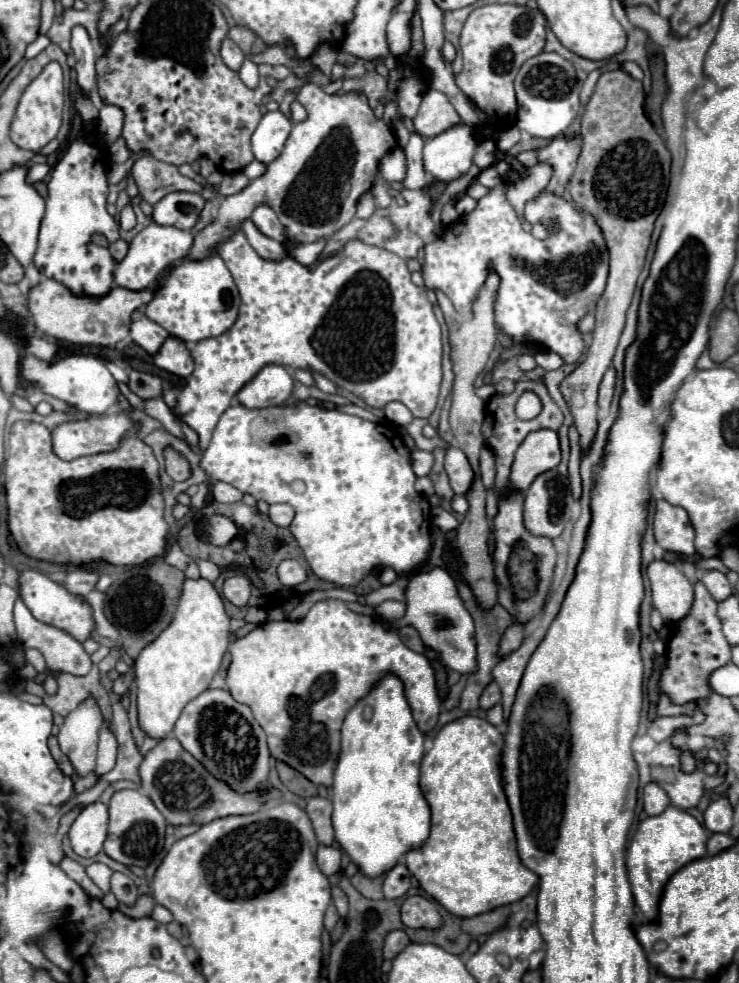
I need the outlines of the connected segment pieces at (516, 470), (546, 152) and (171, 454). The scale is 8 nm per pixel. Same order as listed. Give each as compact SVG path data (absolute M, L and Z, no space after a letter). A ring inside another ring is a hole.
M536 430L526 436L526 440L520 444L516 452L510 474L510 486L526 492L538 474L548 472L558 464L560 464L558 432Z
M580 134L574 138L558 136L558 138L550 140L546 146L542 146L540 150L536 150L538 162L546 162L552 166L552 178L540 194L550 192L556 196L564 196L566 186L576 170L580 150L582 150L582 136Z
M170 446L164 450L164 462L166 462L164 464L166 466L166 474L174 482L184 482L184 480L188 480L192 476L188 460L180 452L176 452L174 448L170 448Z

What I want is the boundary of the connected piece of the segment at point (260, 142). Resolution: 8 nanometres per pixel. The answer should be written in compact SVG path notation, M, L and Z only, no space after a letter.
M266 112L252 134L252 154L258 162L272 162L284 148L292 122L282 112Z

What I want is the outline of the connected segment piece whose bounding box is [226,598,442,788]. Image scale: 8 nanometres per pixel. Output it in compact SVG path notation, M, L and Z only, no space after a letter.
M320 600L316 602L302 620L282 620L282 622L264 622L256 626L246 636L230 644L232 662L226 676L226 688L236 698L236 702L248 706L260 722L268 738L270 756L280 760L302 776L306 776L316 786L332 786L332 774L338 762L340 752L340 726L346 712L370 692L370 688L386 674L394 672L400 676L406 688L406 698L412 708L414 720L422 732L428 732L436 726L440 714L440 694L436 682L436 670L430 660L422 654L406 648L398 636L398 630L390 624L384 626L376 618L366 614L356 614L348 610L342 600Z

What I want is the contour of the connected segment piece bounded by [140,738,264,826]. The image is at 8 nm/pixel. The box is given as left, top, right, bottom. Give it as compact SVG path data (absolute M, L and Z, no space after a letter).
M164 738L160 740L142 760L140 764L140 778L142 778L142 790L148 794L148 798L154 802L154 806L164 814L166 822L170 826L180 824L208 824L216 818L224 816L244 816L254 814L258 808L264 806L262 798L256 798L256 794L240 796L234 790L230 790L224 782L216 780L202 764L188 754L176 738Z

